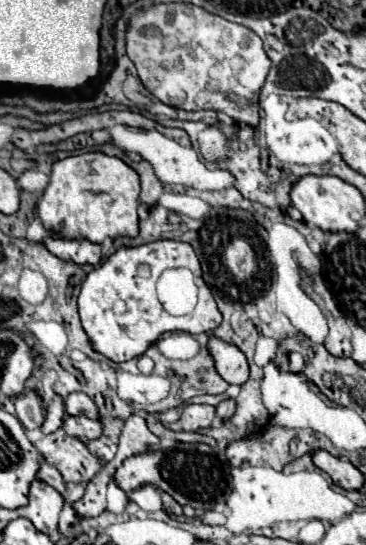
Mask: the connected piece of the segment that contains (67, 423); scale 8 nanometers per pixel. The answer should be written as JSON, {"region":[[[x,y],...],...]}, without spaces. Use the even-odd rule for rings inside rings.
{"region":[[[76,415],[76,417],[66,417],[62,423],[62,429],[78,439],[98,439],[102,435],[102,425],[100,421],[92,421],[86,415]]]}

